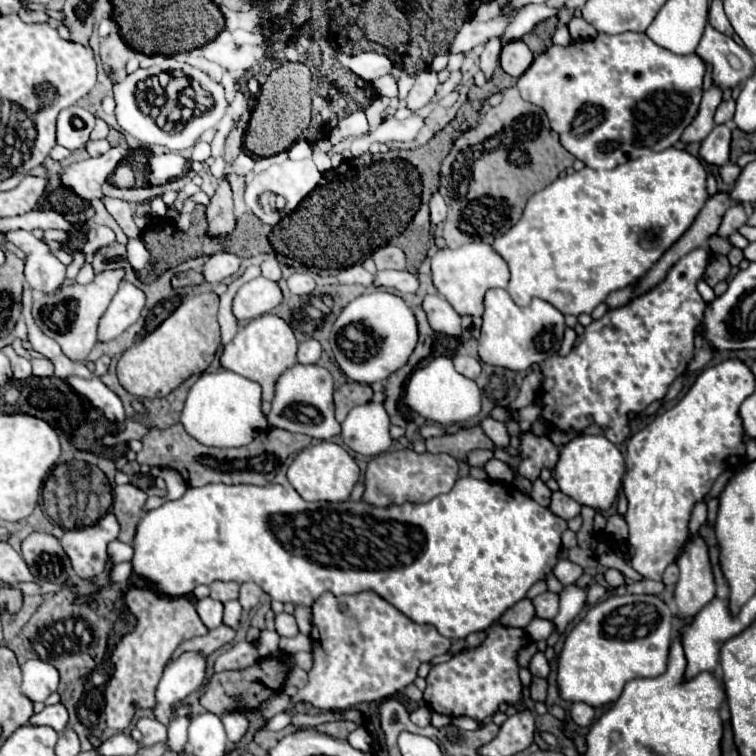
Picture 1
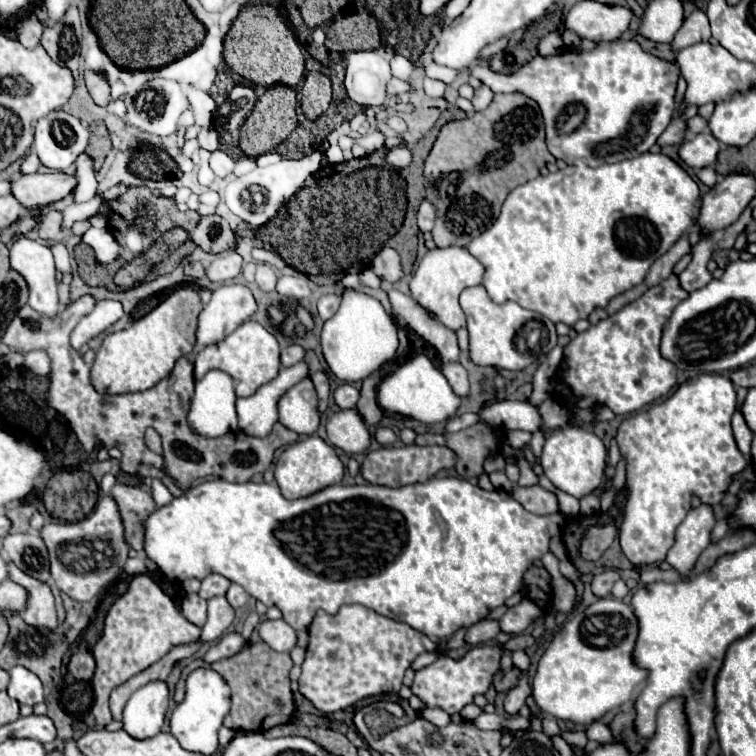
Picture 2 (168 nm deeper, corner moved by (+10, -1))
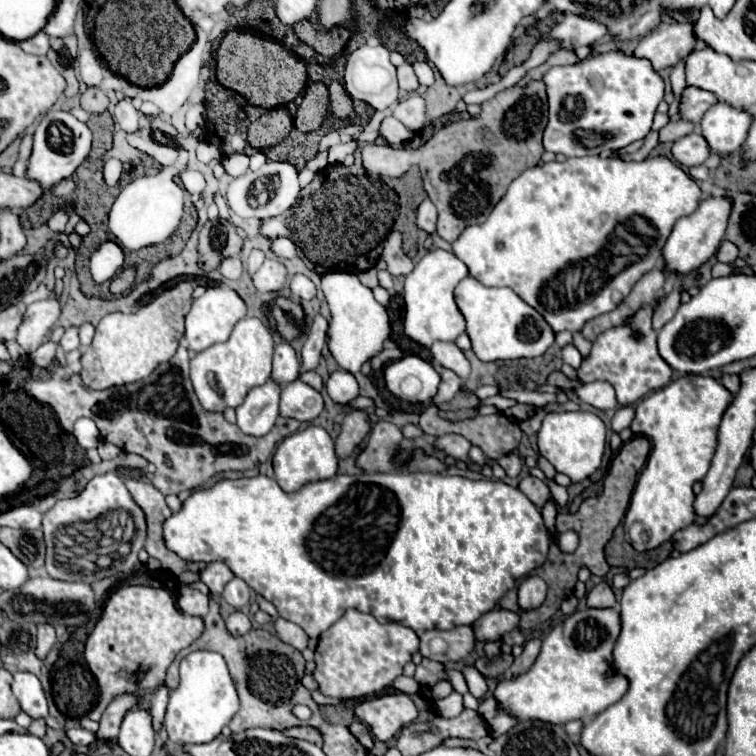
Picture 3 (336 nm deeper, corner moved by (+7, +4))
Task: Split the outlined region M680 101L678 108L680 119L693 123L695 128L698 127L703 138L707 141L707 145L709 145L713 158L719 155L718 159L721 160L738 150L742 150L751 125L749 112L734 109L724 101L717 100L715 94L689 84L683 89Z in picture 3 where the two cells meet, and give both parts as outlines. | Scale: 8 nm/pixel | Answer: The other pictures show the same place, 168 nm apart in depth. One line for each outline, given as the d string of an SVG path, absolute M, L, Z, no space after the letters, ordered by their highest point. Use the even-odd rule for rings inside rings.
M689 84L683 89L680 101L678 108L680 119L693 123L695 128L699 127L701 118L707 110L718 103L715 94Z
M718 100L718 103L703 115L698 129L707 141L712 157L719 155L718 159L721 160L742 150L750 125L749 112L734 109Z

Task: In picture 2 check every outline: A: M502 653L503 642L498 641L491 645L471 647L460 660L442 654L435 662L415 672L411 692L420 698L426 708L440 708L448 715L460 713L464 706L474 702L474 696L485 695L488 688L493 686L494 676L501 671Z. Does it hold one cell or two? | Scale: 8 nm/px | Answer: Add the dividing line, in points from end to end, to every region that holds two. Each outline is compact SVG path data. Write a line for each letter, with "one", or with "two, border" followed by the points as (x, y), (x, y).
A: one

